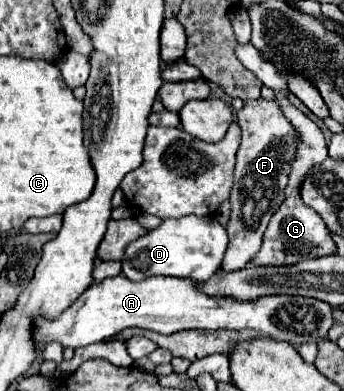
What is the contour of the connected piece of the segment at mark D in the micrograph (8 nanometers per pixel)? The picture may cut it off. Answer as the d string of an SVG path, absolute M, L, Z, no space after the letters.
M189 215L181 219L165 219L161 227L129 243L121 259L123 275L133 281L141 281L153 275L205 281L219 271L225 249L227 249L227 231L213 215L209 217Z

